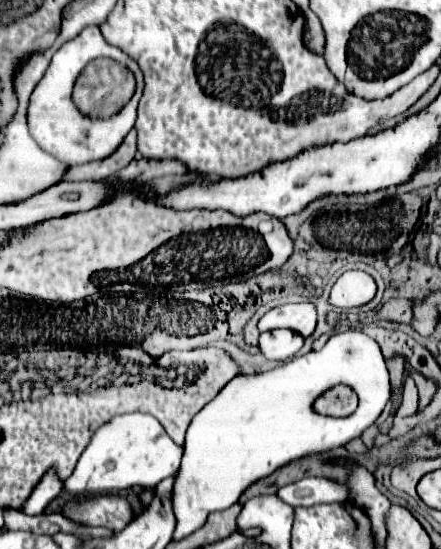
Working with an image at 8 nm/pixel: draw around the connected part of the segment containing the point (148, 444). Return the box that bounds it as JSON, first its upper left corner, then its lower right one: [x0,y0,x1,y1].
[64,413,182,497]

